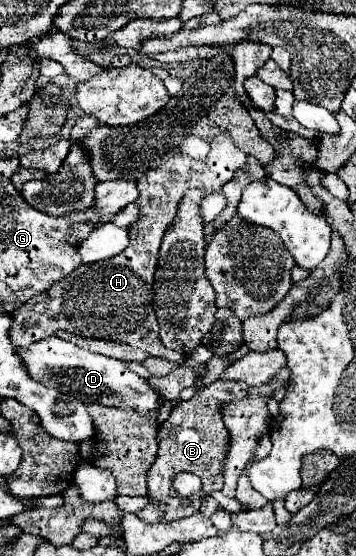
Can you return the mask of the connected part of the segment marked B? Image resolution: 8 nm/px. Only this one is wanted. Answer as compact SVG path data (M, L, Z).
M218 380L172 410L170 418L158 428L158 454L154 466L148 470L148 505L136 512L138 518L148 523L172 522L199 512L202 494L192 494L184 498L176 494L172 486L172 480L180 472L196 474L208 494L212 494L214 490L222 490L224 458L228 452L228 428L222 422L220 406L224 406L224 402L242 399L246 394L244 388L244 382Z

